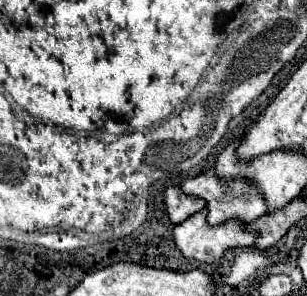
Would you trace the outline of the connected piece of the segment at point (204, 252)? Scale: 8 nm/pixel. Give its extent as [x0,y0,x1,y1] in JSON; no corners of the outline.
[173,209,253,263]

